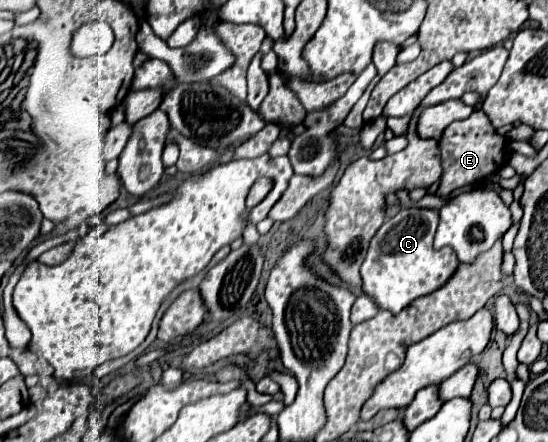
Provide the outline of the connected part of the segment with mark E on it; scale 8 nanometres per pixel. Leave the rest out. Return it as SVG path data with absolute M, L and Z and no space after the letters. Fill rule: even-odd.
M482 110L474 112L466 120L452 122L444 130L442 138L438 140L438 150L442 158L442 178L440 178L436 195L440 197L447 197L448 192L452 194L458 188L464 188L464 186L470 186L494 176L510 160L508 140L492 126L490 118Z

